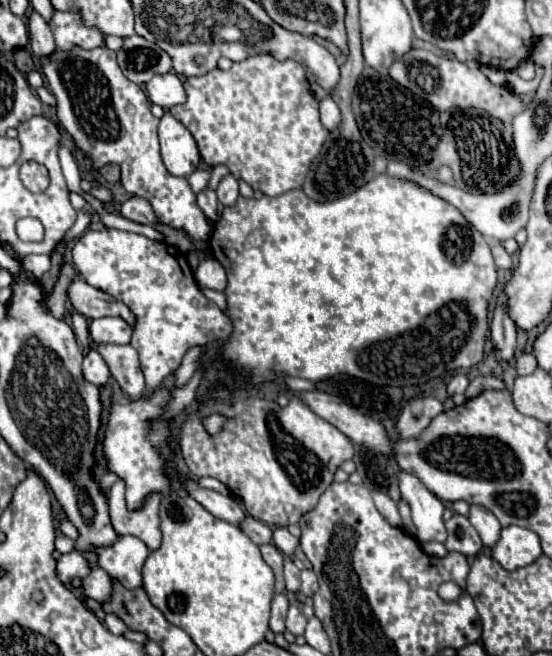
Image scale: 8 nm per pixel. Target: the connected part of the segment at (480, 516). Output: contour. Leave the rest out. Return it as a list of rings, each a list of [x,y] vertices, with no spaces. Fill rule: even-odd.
[[[473,505],[469,521],[479,531],[479,537],[481,537],[481,541],[483,541],[483,545],[487,549],[491,549],[499,541],[501,525],[499,525],[499,521],[497,521],[497,517],[493,513],[489,513],[487,509],[483,509],[479,505]]]

